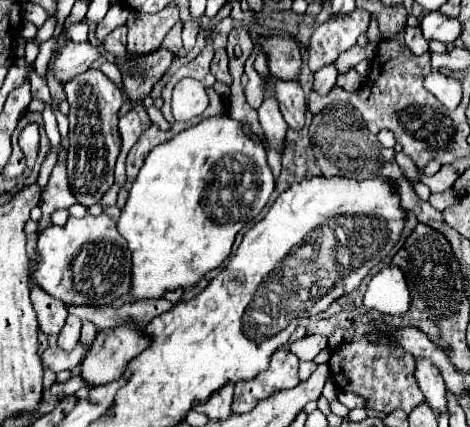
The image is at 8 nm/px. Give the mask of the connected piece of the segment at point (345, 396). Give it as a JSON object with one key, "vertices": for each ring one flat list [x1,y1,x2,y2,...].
{"vertices":[[340,392,338,394,339,401,345,405,349,410,353,410,355,408,365,408,366,401,364,398,358,395,354,395,350,392]]}

